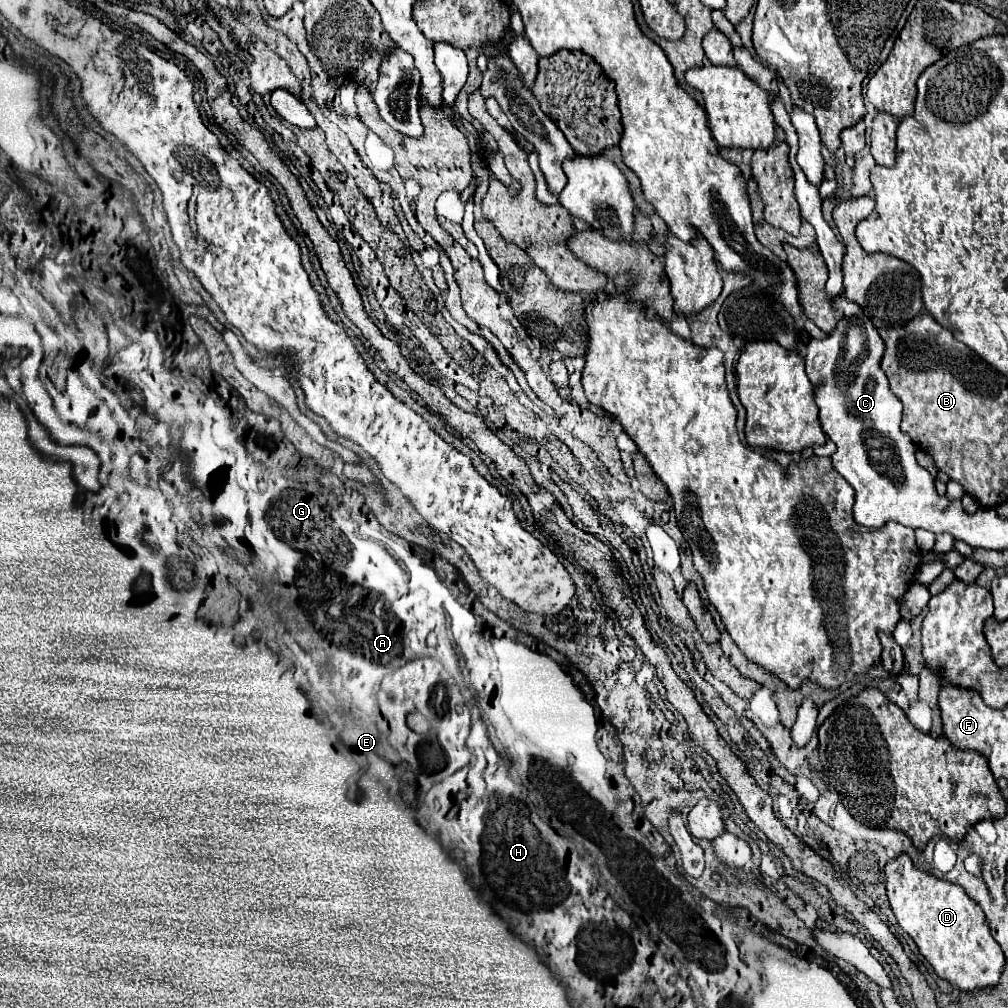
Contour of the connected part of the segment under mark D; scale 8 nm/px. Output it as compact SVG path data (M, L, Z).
M899 855L885 865L885 887L897 923L911 935L923 957L941 979L953 983L965 993L999 983L1005 967L1001 947L991 937L981 907L971 901L959 885L941 881L913 867L907 855Z

